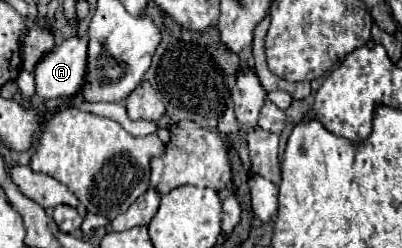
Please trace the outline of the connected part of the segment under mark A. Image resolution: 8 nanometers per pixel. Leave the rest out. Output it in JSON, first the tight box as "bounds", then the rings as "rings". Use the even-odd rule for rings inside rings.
{"bounds":[34,36,88,100],"rings":[[[80,36],[68,38],[46,54],[34,72],[36,94],[44,100],[72,98],[82,92],[88,74],[88,42]]]}

